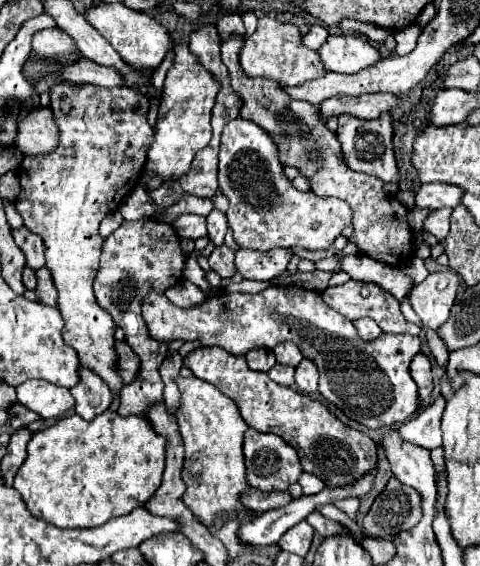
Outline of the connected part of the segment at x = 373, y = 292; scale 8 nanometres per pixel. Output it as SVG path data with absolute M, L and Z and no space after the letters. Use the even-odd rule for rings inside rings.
M350 279L348 283L324 289L320 295L322 295L322 299L324 299L326 305L330 305L334 311L338 311L340 315L344 315L350 321L356 321L356 319L362 319L362 317L370 317L370 319L374 319L382 327L384 333L420 335L420 327L404 319L404 315L400 311L398 299L392 293L388 293L386 289L382 289L380 285L376 285L376 283L364 283L364 281Z

